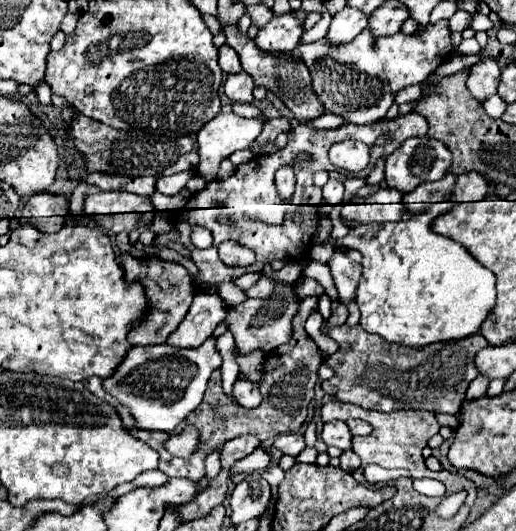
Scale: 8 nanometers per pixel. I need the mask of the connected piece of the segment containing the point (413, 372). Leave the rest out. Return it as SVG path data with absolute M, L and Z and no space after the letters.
M329 320L323 322L321 334L333 338L339 344L339 350L327 358L327 364L335 370L335 376L323 382L323 390L327 394L335 394L337 400L379 412L411 408L457 414L465 400L467 386L479 376L475 356L481 348L489 346L483 334L473 334L459 340L435 342L423 348L409 348L401 344L389 344L377 334L365 332L361 326L333 326Z

